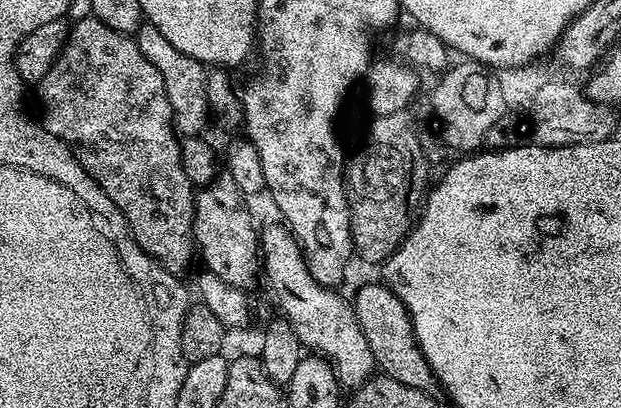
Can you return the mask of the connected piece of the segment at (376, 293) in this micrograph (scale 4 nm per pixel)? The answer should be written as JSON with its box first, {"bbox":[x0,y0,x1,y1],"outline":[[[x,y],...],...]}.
{"bbox":[353,284,437,391],"outline":[[[365,284],[353,295],[356,319],[368,340],[374,365],[384,377],[398,380],[399,383],[417,390],[432,391],[437,381],[420,346],[414,319],[396,291],[385,286]]]}

